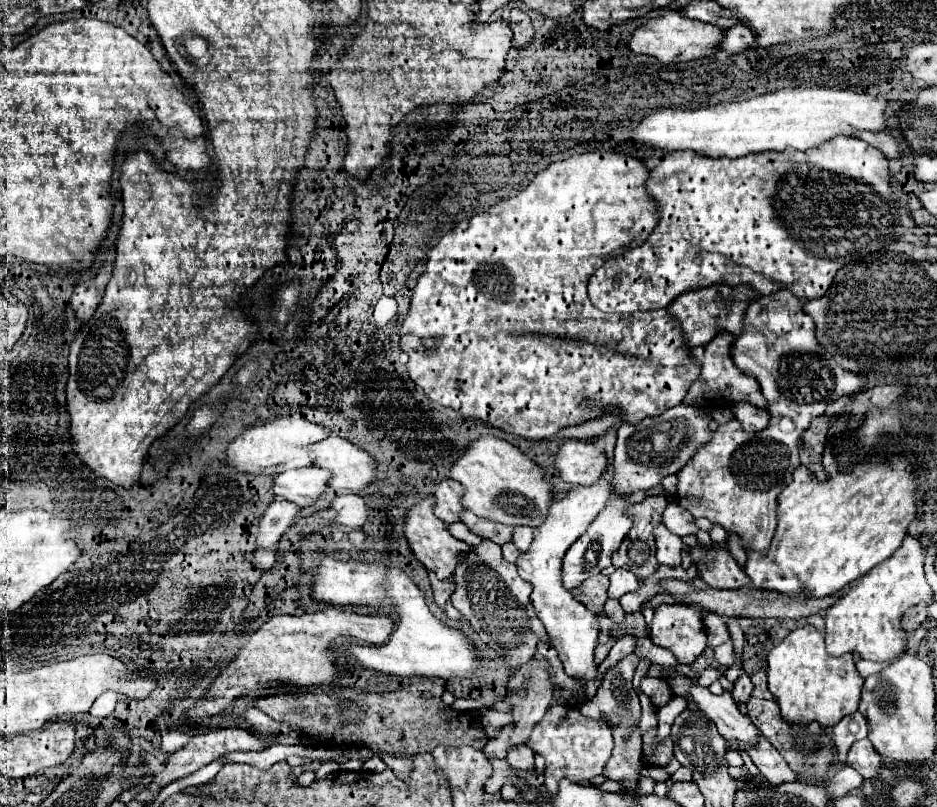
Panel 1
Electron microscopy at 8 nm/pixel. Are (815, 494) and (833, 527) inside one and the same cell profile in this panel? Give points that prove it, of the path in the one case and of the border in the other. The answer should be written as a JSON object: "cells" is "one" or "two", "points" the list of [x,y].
{"cells":"one","points":[[817,521]]}

